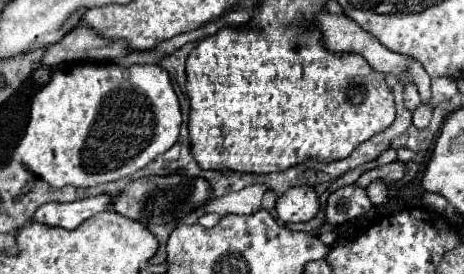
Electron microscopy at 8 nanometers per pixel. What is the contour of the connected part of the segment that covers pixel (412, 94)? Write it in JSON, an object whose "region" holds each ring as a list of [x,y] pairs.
{"region":[[[406,84],[406,88],[404,88],[404,102],[406,102],[408,110],[416,110],[416,106],[420,104],[420,94],[418,94],[418,88],[414,84]]]}

